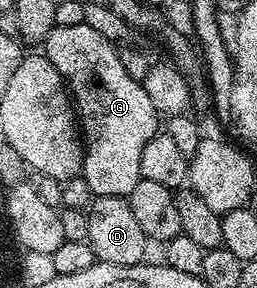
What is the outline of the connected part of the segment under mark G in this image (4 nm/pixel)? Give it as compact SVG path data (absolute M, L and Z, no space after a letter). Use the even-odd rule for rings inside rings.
M86 22L54 27L44 44L45 56L59 70L72 96L76 119L84 136L80 175L86 181L86 190L95 196L129 197L142 178L140 153L144 153L144 145L148 145L148 141L160 131L158 110L152 105L148 93L144 93L141 82L120 65L118 52L115 44L96 33L96 29Z

